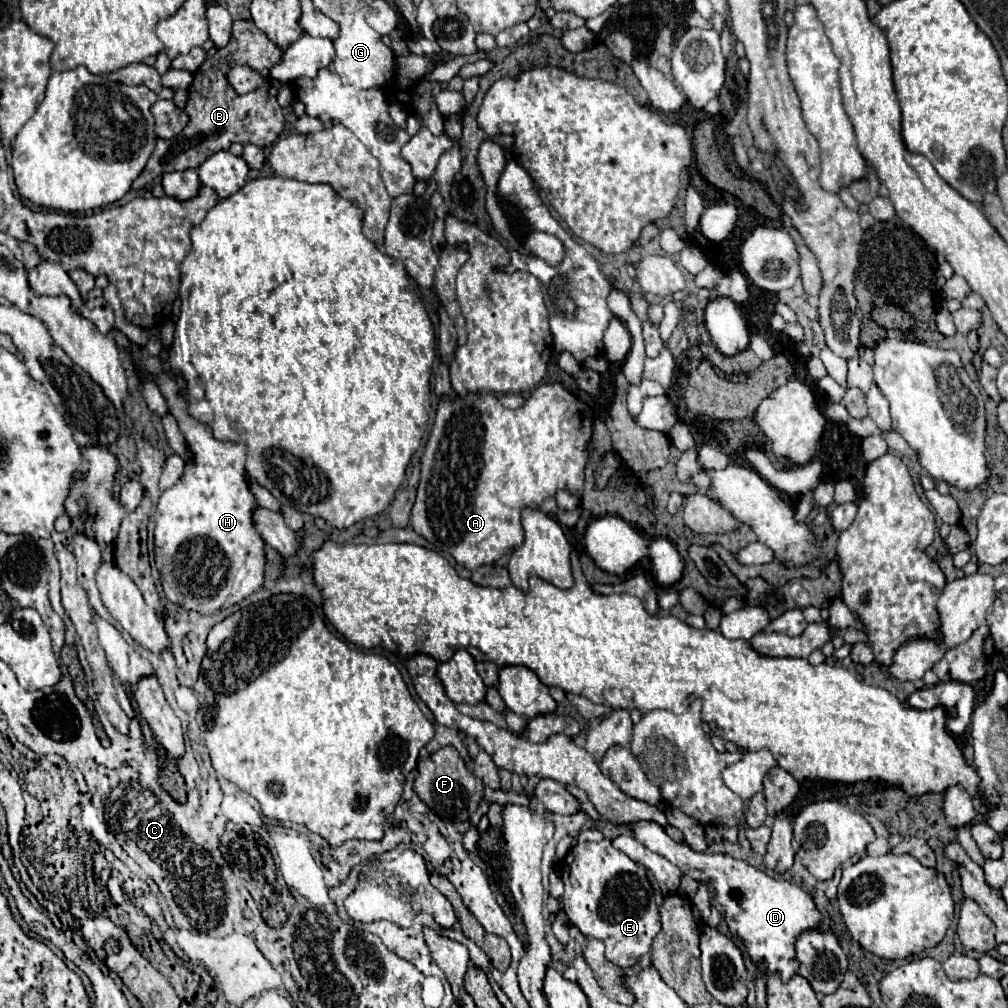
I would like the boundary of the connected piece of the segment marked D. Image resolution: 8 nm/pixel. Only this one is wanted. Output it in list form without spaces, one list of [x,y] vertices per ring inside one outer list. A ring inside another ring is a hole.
[[[639,820],[633,824],[627,824],[627,828],[645,848],[677,864],[683,874],[689,874],[693,880],[711,884],[715,888],[715,896],[725,910],[729,932],[745,944],[753,964],[761,964],[761,960],[765,960],[767,964],[765,978],[769,978],[771,974],[777,974],[783,982],[787,982],[797,974],[799,970],[799,962],[795,954],[797,936],[801,936],[801,932],[807,932],[807,930],[821,930],[823,916],[817,904],[813,902],[811,894],[807,894],[801,886],[793,882],[769,876],[767,872],[743,860],[735,860],[727,854],[693,852],[687,844],[673,842],[665,834],[663,826],[659,826],[657,822]]]

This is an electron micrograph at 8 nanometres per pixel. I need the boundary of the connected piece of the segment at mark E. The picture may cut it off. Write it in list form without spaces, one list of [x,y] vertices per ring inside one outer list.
[[[603,838],[601,842],[579,842],[573,846],[563,862],[559,864],[559,876],[565,884],[563,894],[563,910],[569,916],[569,922],[581,930],[581,934],[601,940],[605,944],[605,958],[619,968],[631,968],[639,962],[643,954],[651,950],[653,938],[661,930],[657,904],[653,900],[653,888],[647,878],[647,870],[635,864],[627,854],[615,850],[611,840]]]

